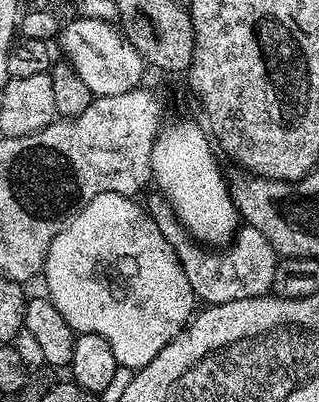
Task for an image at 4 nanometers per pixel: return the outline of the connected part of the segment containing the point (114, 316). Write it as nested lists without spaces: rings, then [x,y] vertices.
[[[100,193],[87,203],[52,241],[46,254],[45,294],[76,333],[99,335],[112,345],[119,367],[148,365],[168,341],[175,339],[195,314],[196,296],[184,269],[149,211],[129,195]]]

